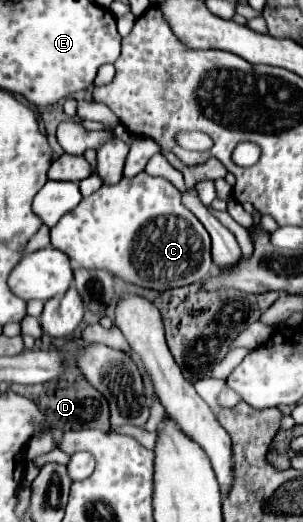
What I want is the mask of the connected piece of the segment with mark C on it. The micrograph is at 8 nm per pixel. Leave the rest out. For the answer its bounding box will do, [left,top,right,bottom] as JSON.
[51,173,213,291]

